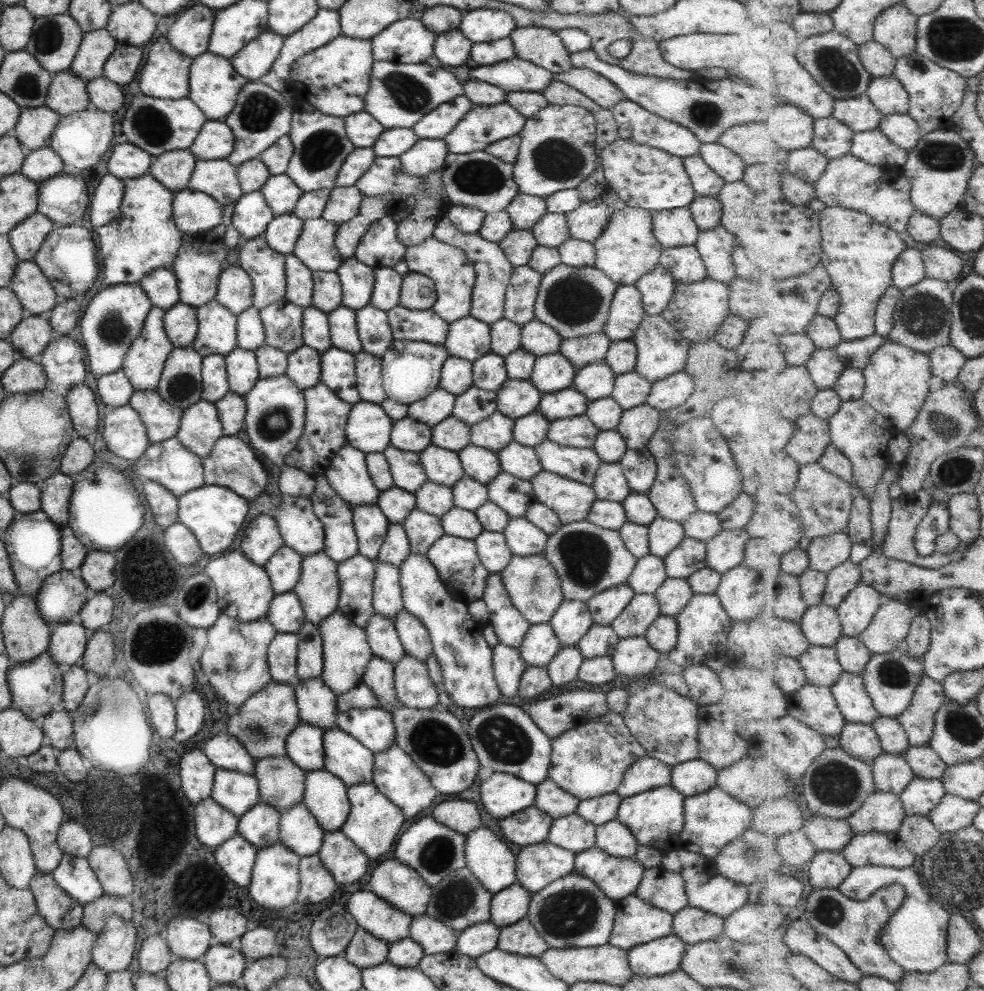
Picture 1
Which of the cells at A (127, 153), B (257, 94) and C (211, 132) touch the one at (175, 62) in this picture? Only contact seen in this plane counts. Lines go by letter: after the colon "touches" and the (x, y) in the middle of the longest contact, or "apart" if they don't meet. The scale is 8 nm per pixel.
A: apart
B: apart
C: apart

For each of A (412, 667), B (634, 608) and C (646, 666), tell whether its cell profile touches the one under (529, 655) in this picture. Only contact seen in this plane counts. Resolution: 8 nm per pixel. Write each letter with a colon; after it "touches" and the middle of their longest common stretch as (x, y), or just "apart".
A: apart
B: apart
C: apart

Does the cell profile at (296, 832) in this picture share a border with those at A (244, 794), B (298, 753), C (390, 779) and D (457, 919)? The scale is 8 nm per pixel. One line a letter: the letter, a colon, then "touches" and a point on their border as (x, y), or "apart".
A: apart
B: apart
C: apart
D: apart

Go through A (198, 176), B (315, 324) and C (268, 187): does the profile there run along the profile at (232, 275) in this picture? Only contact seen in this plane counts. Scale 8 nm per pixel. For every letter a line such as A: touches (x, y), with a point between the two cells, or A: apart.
A: apart
B: apart
C: apart

